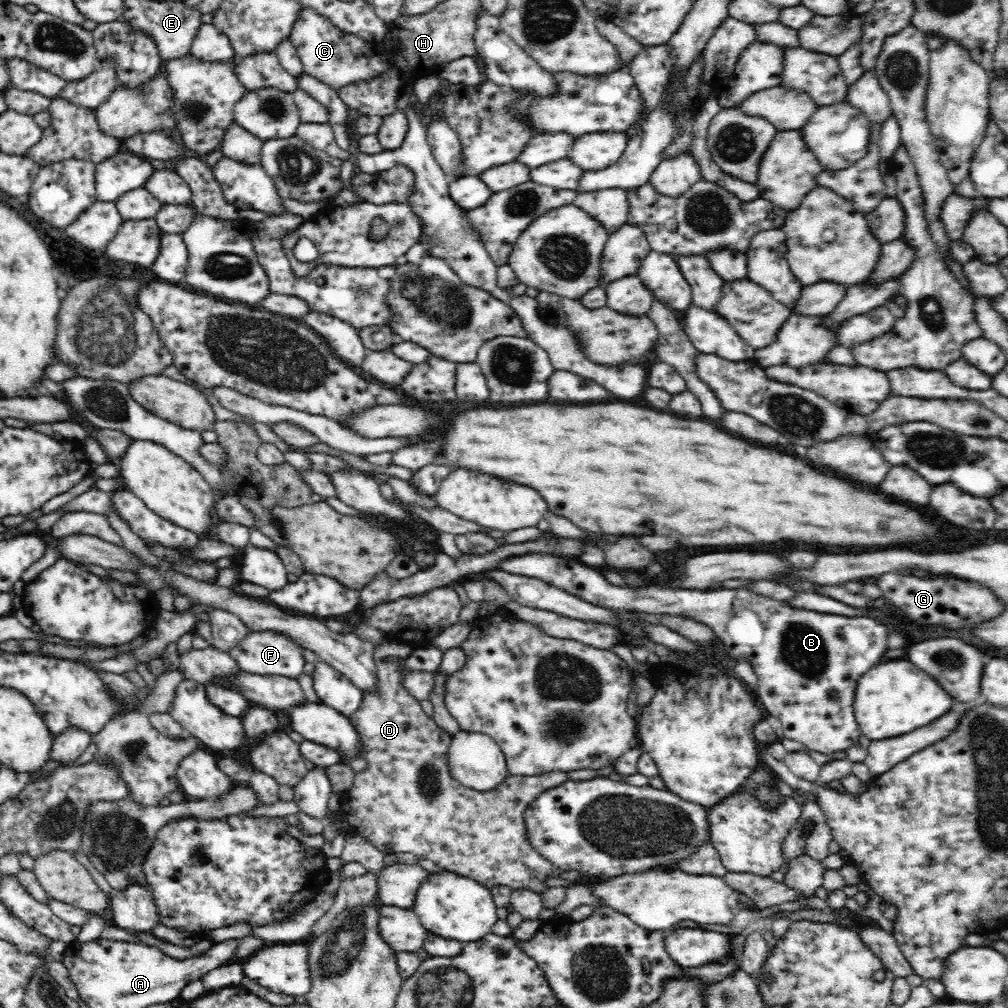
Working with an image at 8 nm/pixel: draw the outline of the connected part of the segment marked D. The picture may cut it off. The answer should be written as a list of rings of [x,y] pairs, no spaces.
[[[386,658],[377,663],[376,672],[376,690],[364,690],[363,699],[361,700],[360,708],[356,713],[349,717],[350,723],[354,726],[359,734],[359,746],[361,757],[367,762],[367,766],[363,771],[355,773],[352,788],[341,799],[340,813],[342,817],[351,825],[351,833],[360,835],[364,839],[370,841],[374,847],[382,851],[382,853],[397,853],[397,852],[412,852],[420,859],[432,860],[436,866],[444,868],[446,871],[452,871],[465,877],[476,879],[480,884],[487,886],[509,886],[516,889],[528,889],[535,893],[543,893],[548,889],[546,878],[551,877],[554,872],[554,865],[548,859],[542,857],[532,843],[528,841],[528,829],[524,823],[524,812],[528,808],[529,802],[532,802],[544,790],[550,790],[556,786],[560,786],[569,780],[567,773],[564,771],[550,771],[536,776],[512,776],[508,774],[505,780],[497,786],[495,790],[489,792],[478,792],[470,788],[466,788],[456,781],[450,772],[448,766],[448,747],[451,743],[452,735],[444,731],[440,726],[437,726],[433,716],[427,716],[422,710],[420,701],[416,697],[412,697],[404,685],[403,676],[404,666],[398,658]]]

